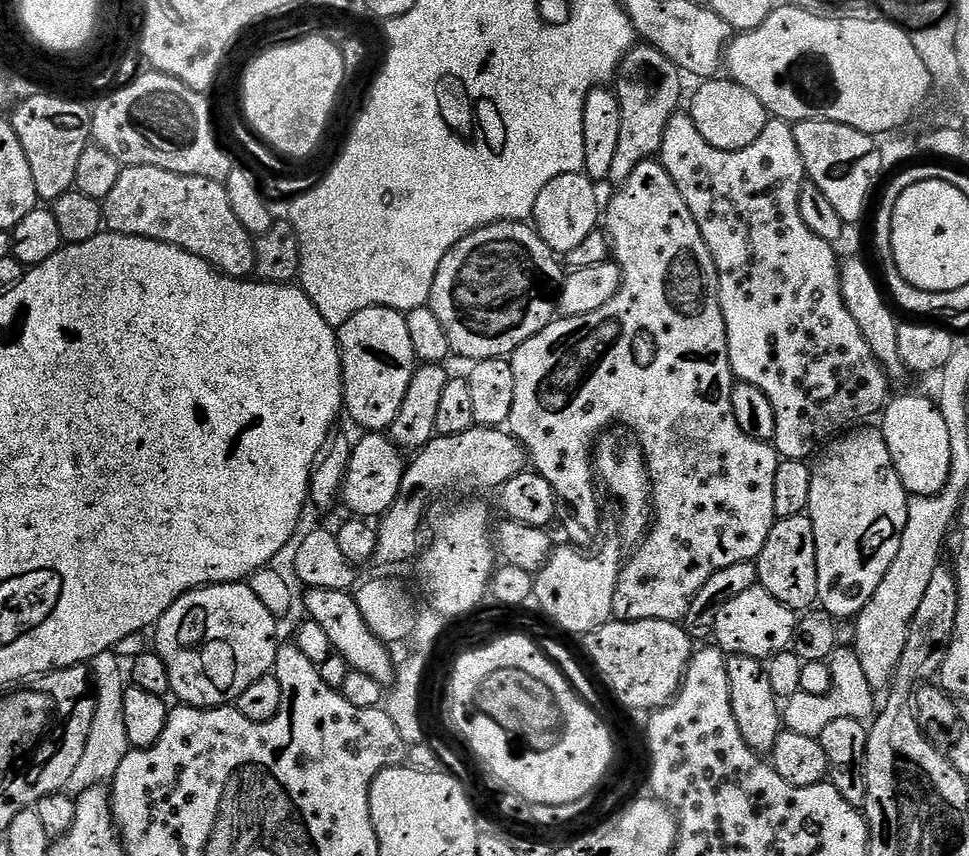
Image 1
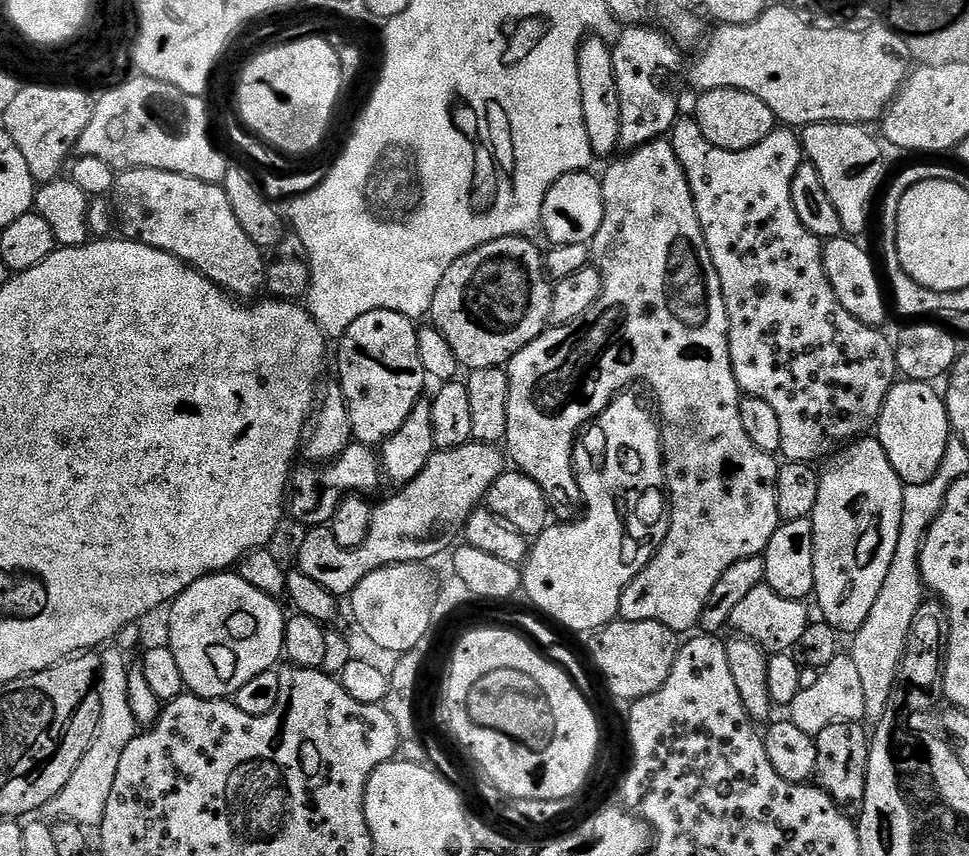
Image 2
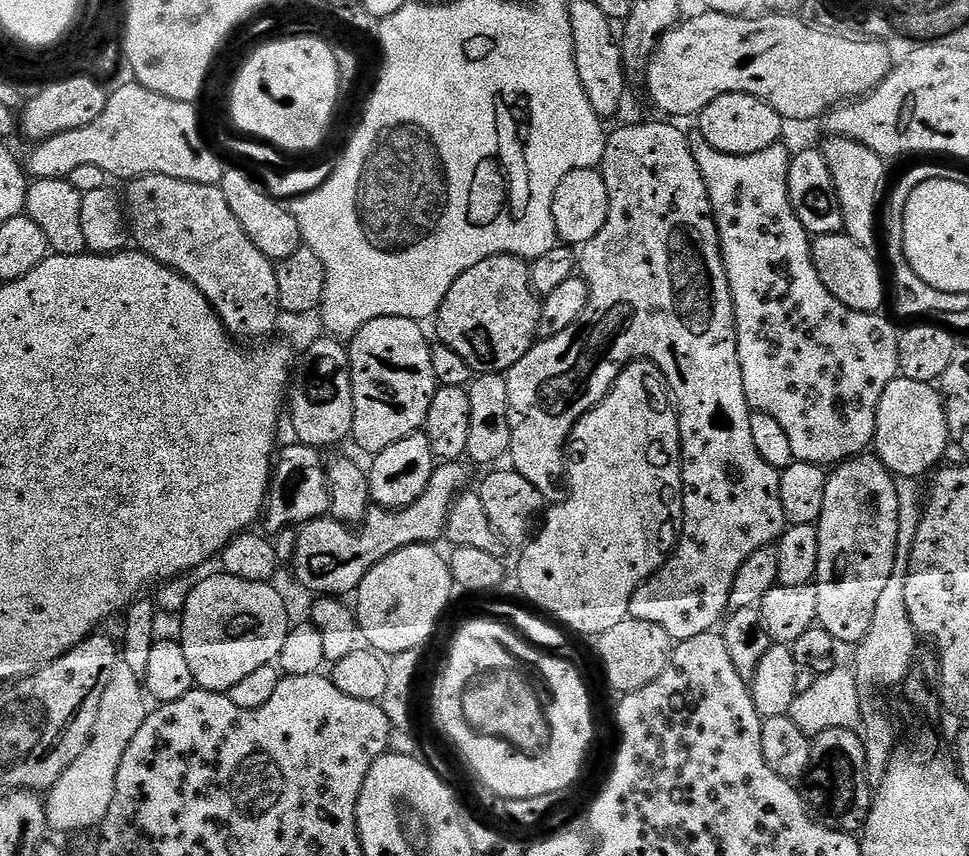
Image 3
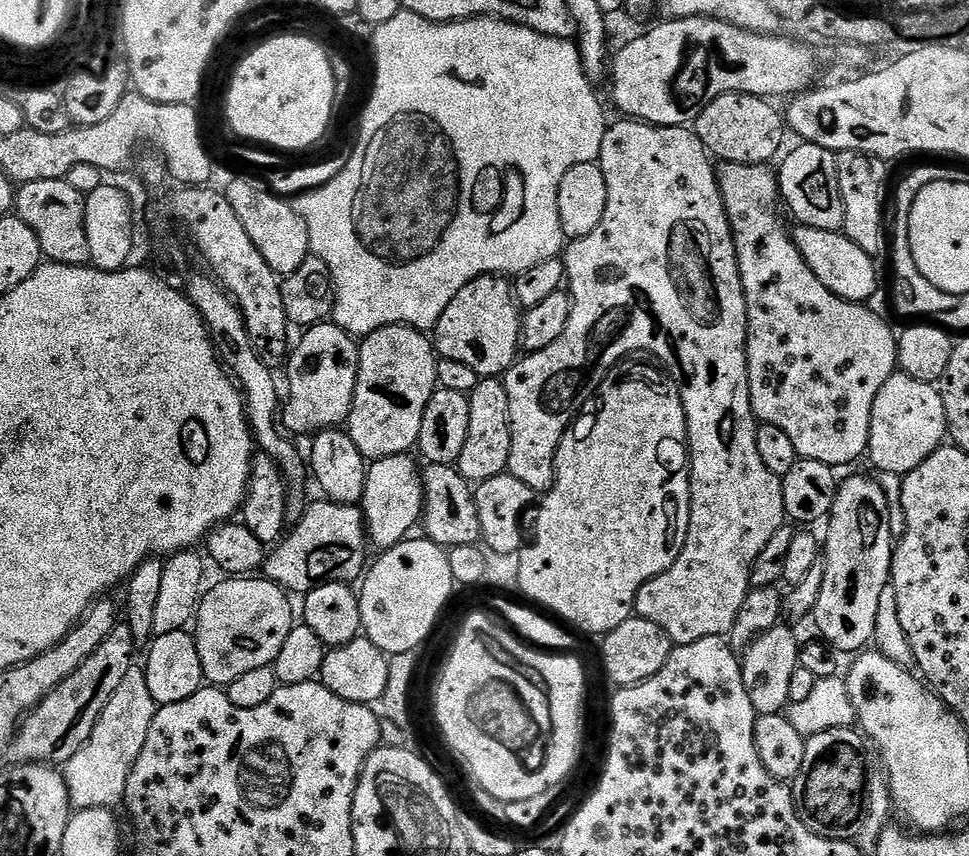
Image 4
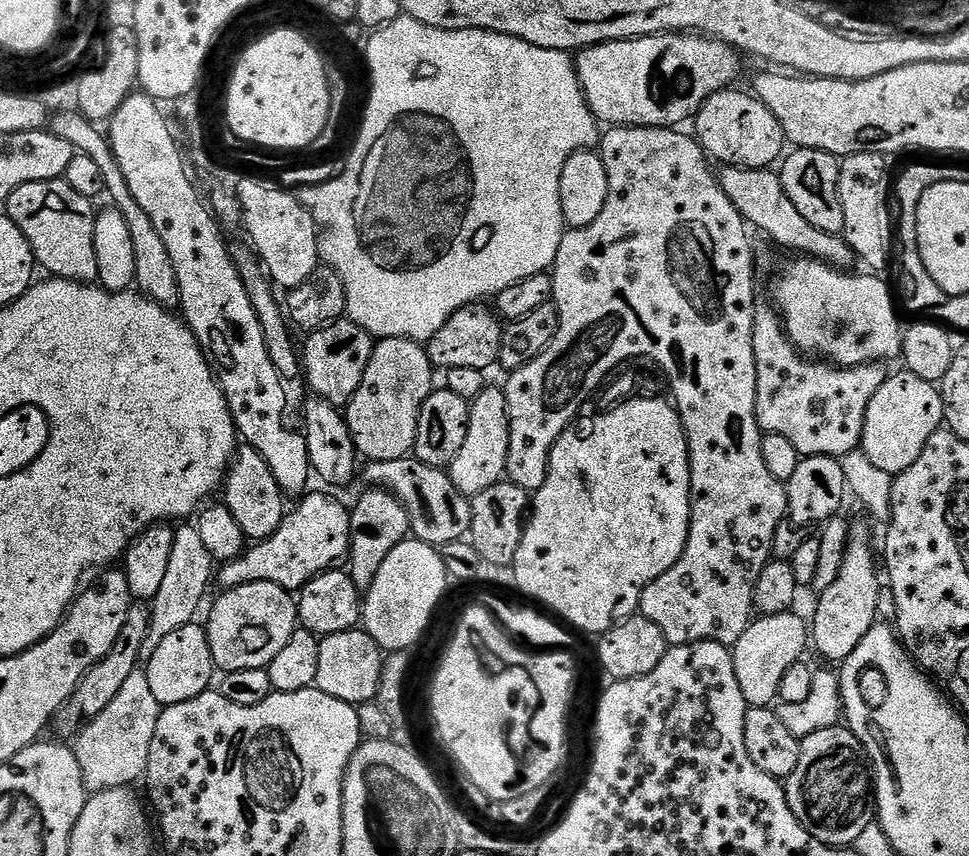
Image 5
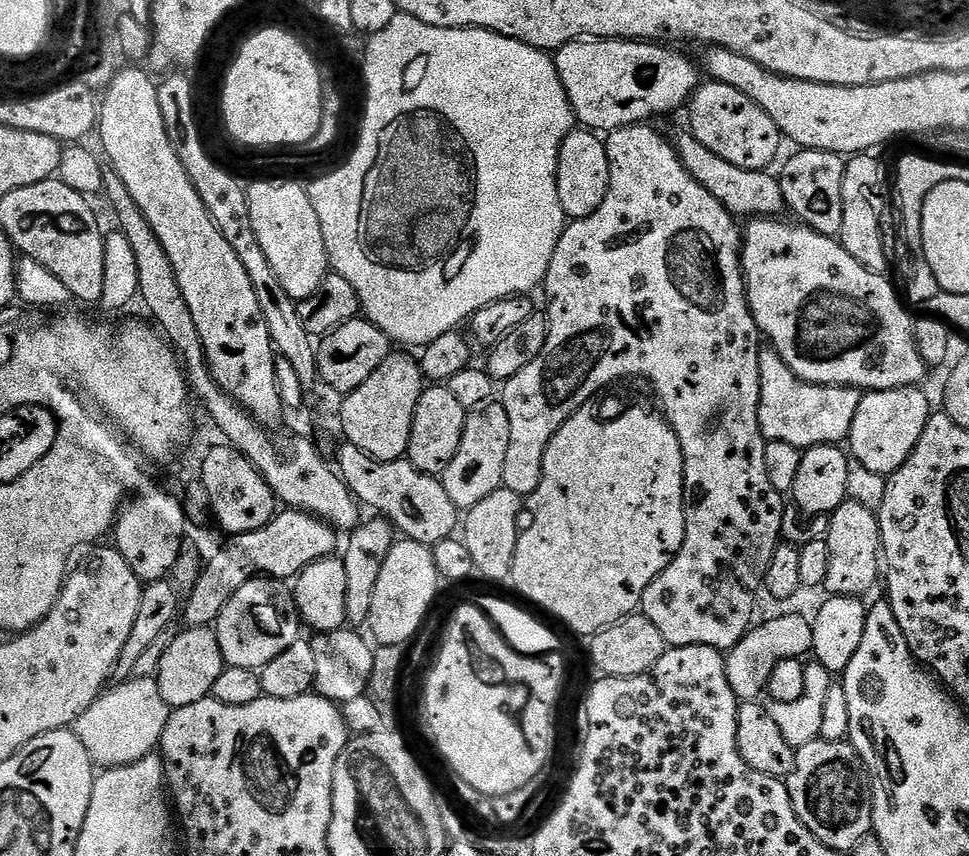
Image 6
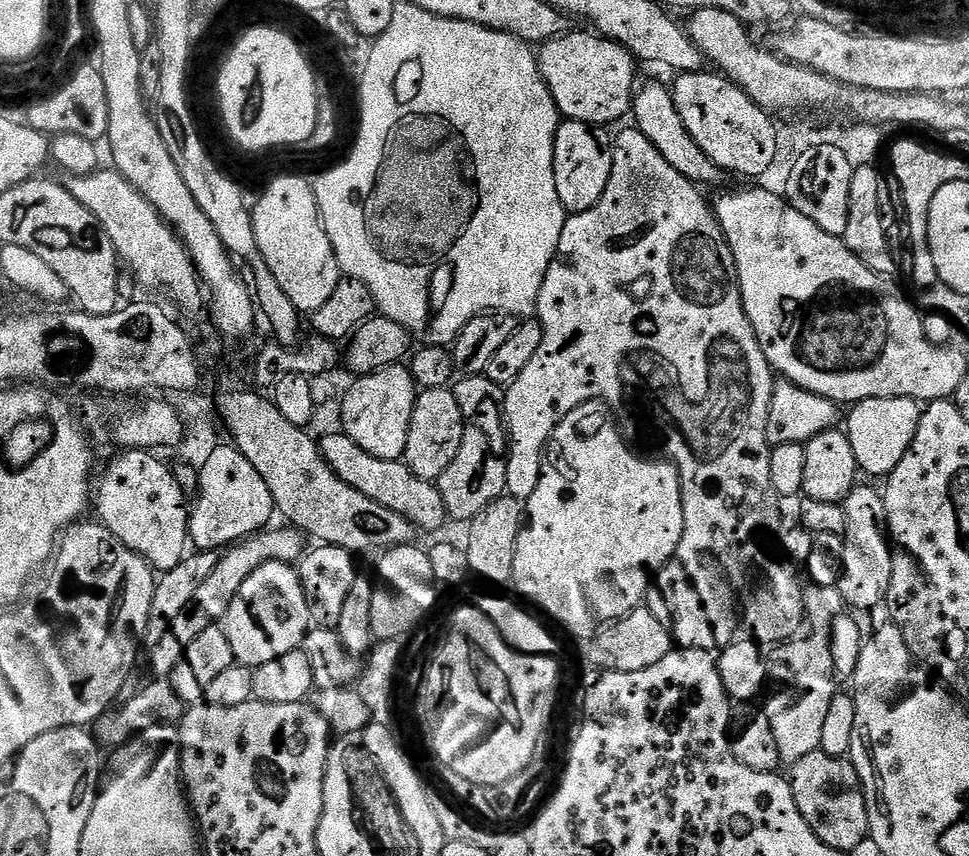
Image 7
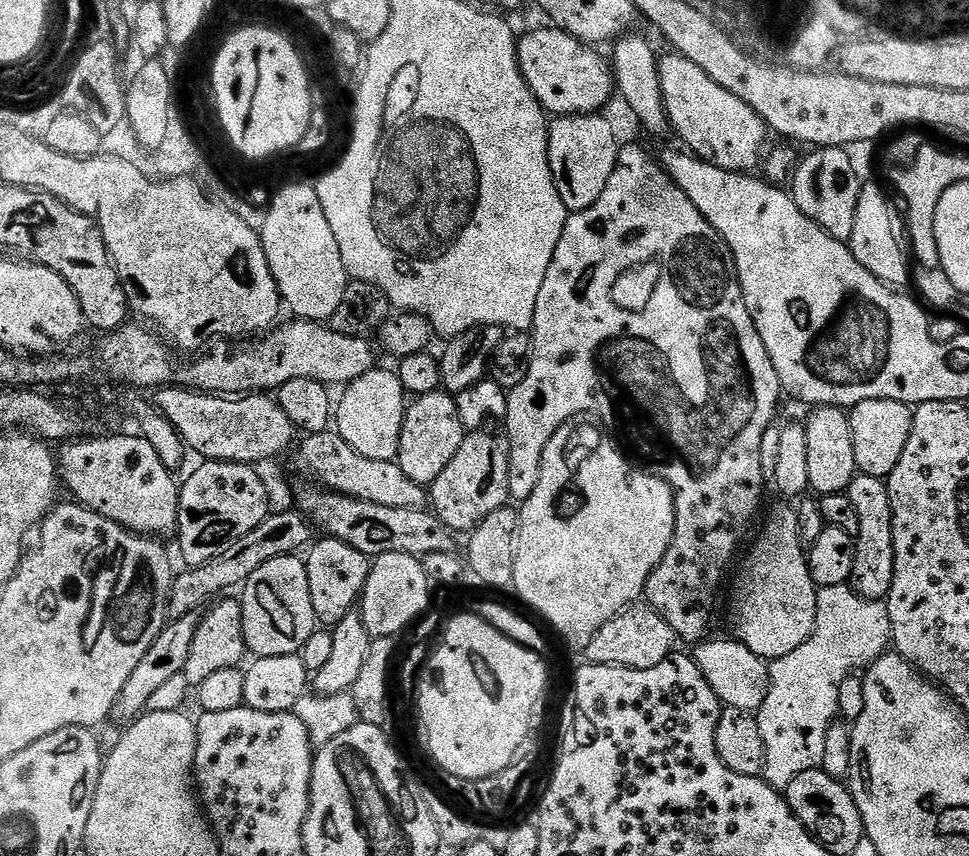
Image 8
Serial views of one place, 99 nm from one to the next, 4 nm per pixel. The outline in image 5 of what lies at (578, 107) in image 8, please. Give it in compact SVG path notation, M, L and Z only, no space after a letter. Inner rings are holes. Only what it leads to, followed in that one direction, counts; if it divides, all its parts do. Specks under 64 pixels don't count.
M669 32L663 36L640 36L636 40L611 40L605 44L595 44L592 48L581 48L575 53L574 63L576 66L576 77L584 91L586 102L594 113L597 121L604 126L627 126L629 128L676 128L693 119L696 113L715 92L725 91L736 80L740 72L741 53L730 45L722 43L721 40L713 40L710 36L689 34L686 32Z

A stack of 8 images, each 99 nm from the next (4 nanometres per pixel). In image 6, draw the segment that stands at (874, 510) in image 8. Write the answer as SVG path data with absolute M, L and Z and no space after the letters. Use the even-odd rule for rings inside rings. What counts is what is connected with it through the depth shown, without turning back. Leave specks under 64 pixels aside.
M849 498L826 520L826 539L830 550L830 571L826 573L823 591L828 596L863 597L882 576L882 545L880 518L860 500Z

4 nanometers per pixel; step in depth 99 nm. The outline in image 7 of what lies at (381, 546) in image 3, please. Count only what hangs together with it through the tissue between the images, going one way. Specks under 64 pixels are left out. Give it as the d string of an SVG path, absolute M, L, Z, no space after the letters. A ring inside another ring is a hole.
M272 526L267 530L261 530L255 536L249 536L247 540L231 545L220 556L218 566L214 566L214 570L210 570L210 578L206 578L206 582L202 582L202 586L198 586L198 591L195 592L194 598L190 598L186 610L182 610L178 614L178 618L174 618L174 622L170 622L170 630L166 630L166 634L160 639L158 646L154 646L147 653L153 677L171 677L174 666L186 654L190 642L194 642L194 638L198 638L198 634L202 634L202 630L213 627L214 622L223 621L224 615L230 610L230 602L236 596L236 591L242 586L242 582L246 582L246 578L250 578L250 574L254 574L254 570L258 570L263 564L270 562L292 564L299 561L300 557L304 555L306 551L304 533L291 526L276 527Z

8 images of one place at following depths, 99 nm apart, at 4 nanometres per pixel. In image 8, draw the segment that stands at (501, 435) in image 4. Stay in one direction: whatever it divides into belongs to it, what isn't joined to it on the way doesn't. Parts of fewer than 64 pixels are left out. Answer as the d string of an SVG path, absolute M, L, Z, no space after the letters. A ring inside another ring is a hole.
M472 430L467 433L458 446L458 454L450 461L450 466L438 474L438 478L430 485L430 508L435 513L449 532L453 534L471 533L473 528L478 527L486 514L494 514L494 510L505 507L509 503L508 483L510 482L510 462L508 461L508 450L503 439L491 436L488 430Z

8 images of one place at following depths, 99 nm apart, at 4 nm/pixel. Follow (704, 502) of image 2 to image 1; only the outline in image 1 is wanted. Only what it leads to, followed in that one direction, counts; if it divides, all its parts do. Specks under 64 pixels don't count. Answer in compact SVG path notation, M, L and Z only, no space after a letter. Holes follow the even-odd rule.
M653 158L639 164L634 174L630 174L630 178L626 178L615 191L612 201L609 204L607 201L602 224L610 237L610 252L622 270L624 284L618 290L618 294L614 294L614 298L606 302L606 306L585 316L566 316L553 320L538 334L534 334L534 338L522 342L522 346L518 346L518 350L512 353L510 359L514 370L514 406L510 410L507 427L528 453L531 467L540 472L542 478L550 482L550 486L554 486L559 523L564 523L565 534L576 546L588 546L584 544L594 543L596 535L600 532L600 504L596 501L597 481L594 479L594 449L598 441L611 429L608 428L611 424L625 424L626 427L636 431L634 436L644 452L644 461L648 463L648 476L652 480L654 523L637 547L641 548L629 558L628 564L626 560L621 567L618 586L614 590L612 614L618 620L680 622L690 610L690 602L694 602L698 590L702 590L702 586L706 586L706 582L710 582L710 578L718 574L718 570L726 570L726 566L734 566L738 562L755 561L762 546L766 546L766 538L770 538L770 530L777 522L774 510L774 474L778 474L782 457L771 443L747 436L742 426L738 426L738 418L734 418L732 405L734 377L728 357L726 322L722 318L720 305L718 270L702 238L702 230L698 230L698 222L694 222L694 214L690 214L690 206L686 206L678 186L674 186L674 178L666 174L659 159Z

